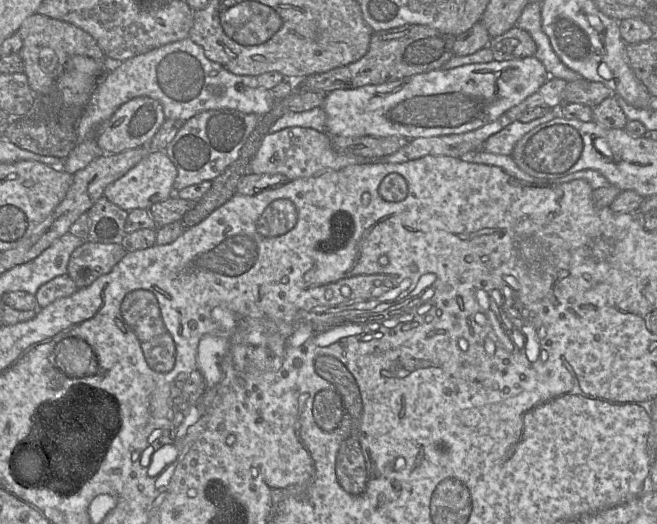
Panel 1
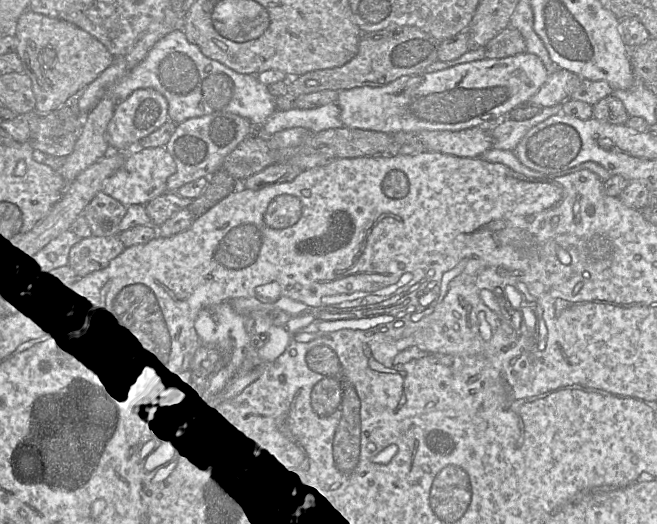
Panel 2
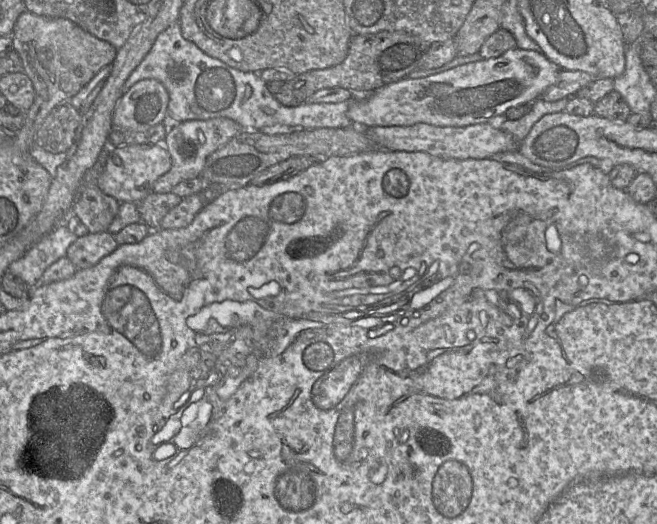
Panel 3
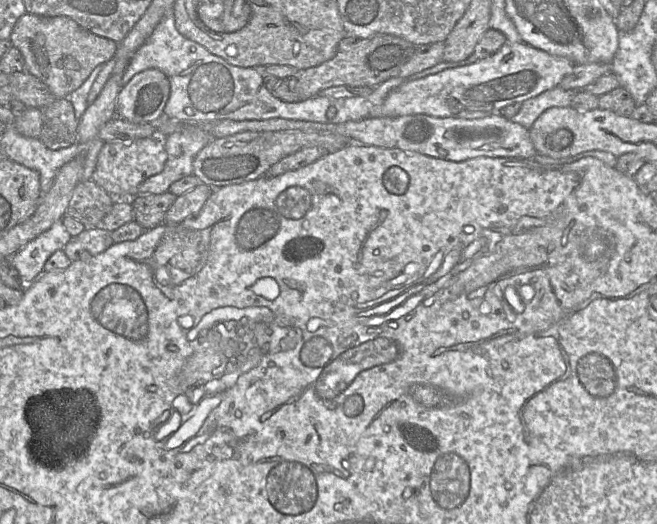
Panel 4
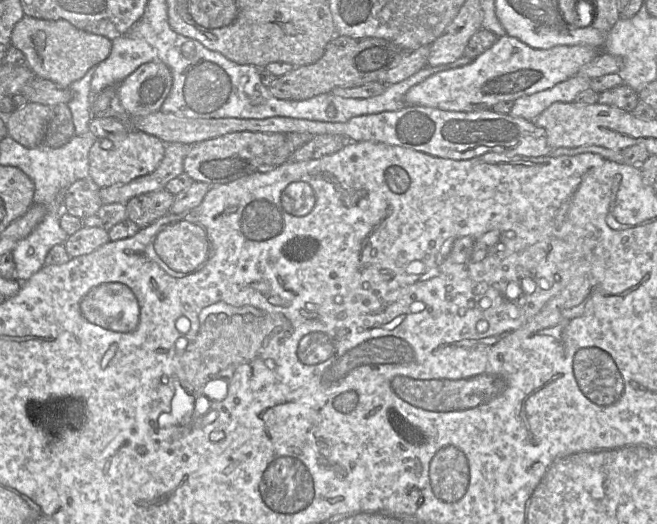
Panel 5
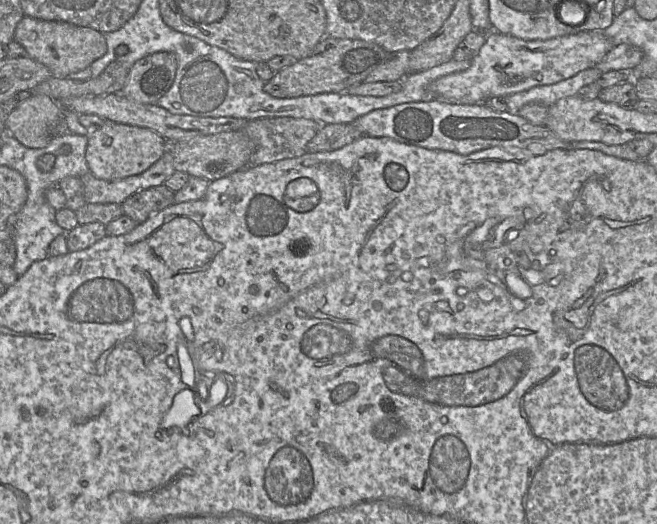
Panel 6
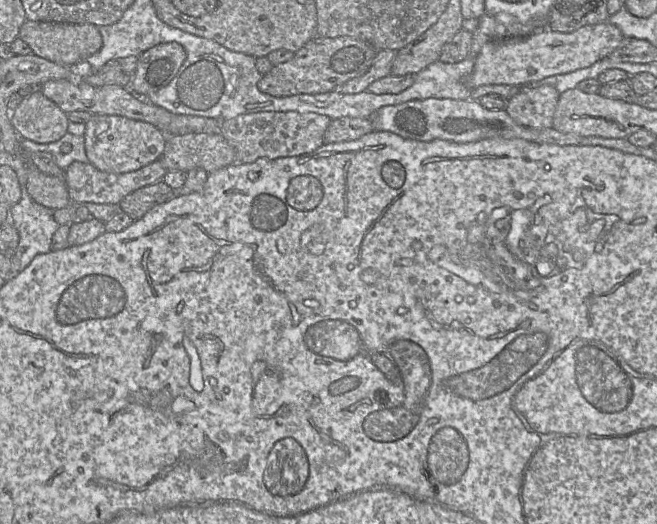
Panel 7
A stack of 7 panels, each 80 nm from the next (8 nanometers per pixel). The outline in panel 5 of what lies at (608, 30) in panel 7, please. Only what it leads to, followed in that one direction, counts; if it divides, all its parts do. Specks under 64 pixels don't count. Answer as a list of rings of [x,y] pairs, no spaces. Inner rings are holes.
[[[503,35],[470,64],[439,72],[411,87],[405,94],[405,102],[407,106],[457,112],[492,109],[499,102],[515,101],[568,80],[601,51],[583,45],[534,49],[515,37]]]

